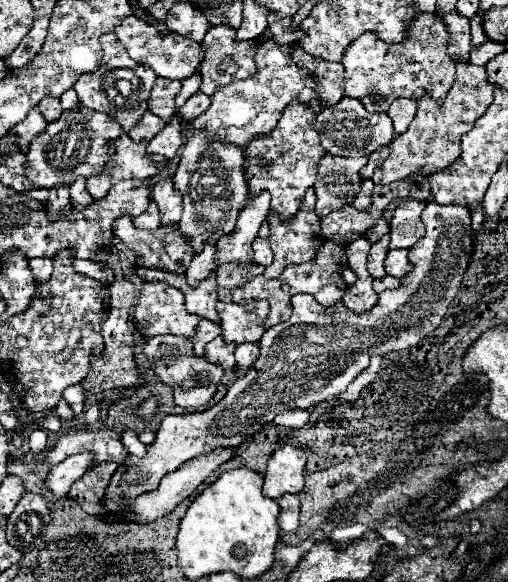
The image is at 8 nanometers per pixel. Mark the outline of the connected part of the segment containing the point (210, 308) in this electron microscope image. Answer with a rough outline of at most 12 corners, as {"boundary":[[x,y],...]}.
{"boundary":[[136,270],[142,280],[164,280],[180,288],[190,314],[220,324],[216,276],[210,274],[198,288],[186,276],[172,278],[160,270]]}

